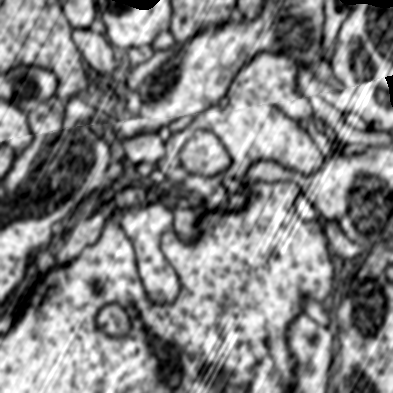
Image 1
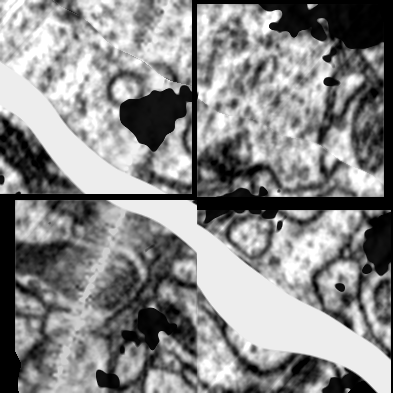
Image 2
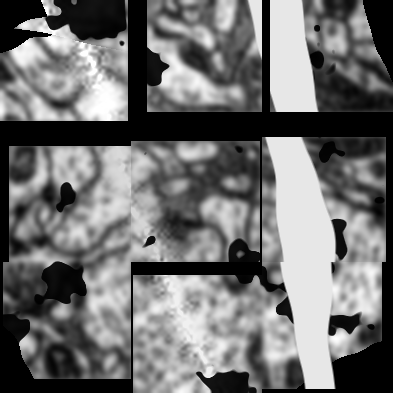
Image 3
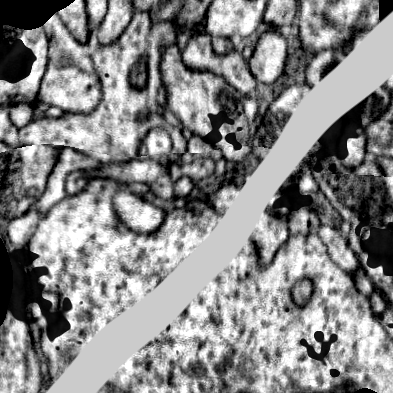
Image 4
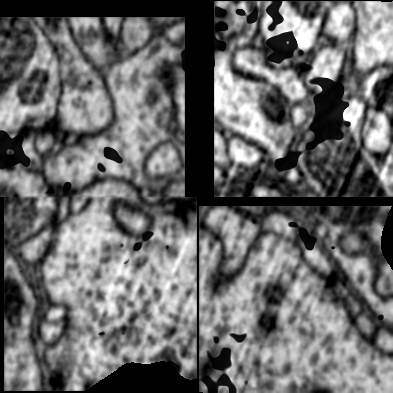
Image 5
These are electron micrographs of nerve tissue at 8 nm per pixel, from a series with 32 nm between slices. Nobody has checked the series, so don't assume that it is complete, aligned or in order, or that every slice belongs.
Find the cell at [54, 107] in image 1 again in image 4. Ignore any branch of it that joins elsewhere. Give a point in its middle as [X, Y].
[352, 145]

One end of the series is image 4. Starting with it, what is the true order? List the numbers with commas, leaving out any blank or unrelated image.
4, 5, 3, 2, 1

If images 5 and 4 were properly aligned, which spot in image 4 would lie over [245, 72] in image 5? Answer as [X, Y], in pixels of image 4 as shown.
[195, 61]

